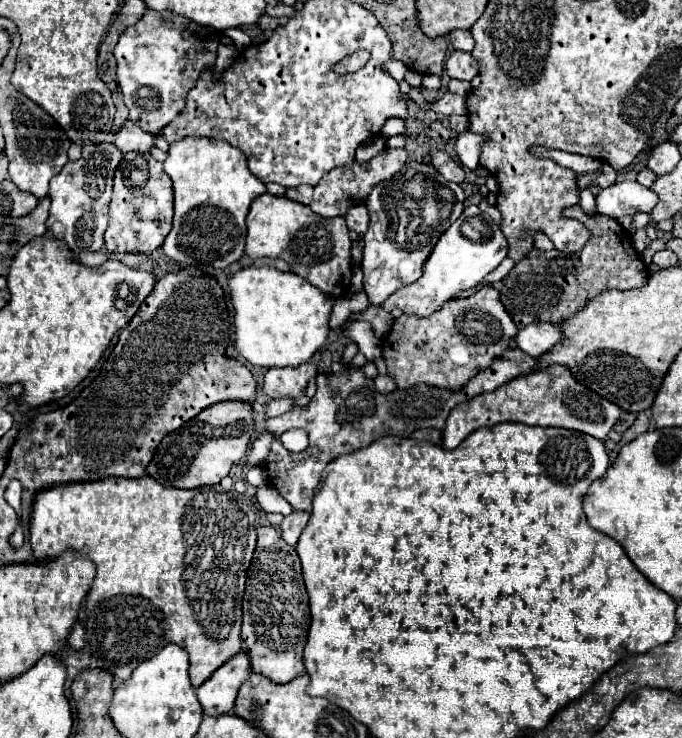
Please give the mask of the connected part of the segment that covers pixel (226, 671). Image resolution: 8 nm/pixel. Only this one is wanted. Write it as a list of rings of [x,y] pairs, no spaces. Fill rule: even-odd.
[[[240,652],[230,658],[224,666],[218,668],[202,686],[196,688],[196,696],[200,700],[202,712],[206,716],[230,714],[234,708],[234,700],[240,684],[250,674],[250,656],[248,652]]]

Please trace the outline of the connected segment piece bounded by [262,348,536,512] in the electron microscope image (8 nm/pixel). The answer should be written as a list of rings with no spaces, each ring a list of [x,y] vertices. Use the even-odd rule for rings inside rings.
[[[510,348],[502,356],[492,360],[492,364],[484,372],[478,372],[468,382],[468,388],[464,388],[464,392],[448,392],[444,388],[416,384],[406,390],[396,388],[394,392],[380,394],[374,388],[372,380],[366,378],[360,368],[348,368],[340,374],[322,372],[316,378],[318,392],[306,408],[292,408],[290,412],[286,412],[278,418],[266,420],[266,432],[270,432],[274,436],[274,442],[270,444],[270,454],[262,464],[268,472],[268,484],[272,488],[276,488],[278,494],[294,510],[310,512],[314,486],[320,482],[322,470],[326,468],[326,464],[332,462],[336,456],[366,448],[384,436],[410,436],[414,430],[444,428],[444,422],[456,404],[460,404],[472,396],[492,392],[516,376],[532,372],[534,364],[536,364],[536,360],[532,356],[524,354],[520,348]],[[334,388],[338,390],[336,396],[330,394]],[[290,428],[304,428],[308,432],[310,444],[304,452],[294,454],[282,446],[280,436]]]

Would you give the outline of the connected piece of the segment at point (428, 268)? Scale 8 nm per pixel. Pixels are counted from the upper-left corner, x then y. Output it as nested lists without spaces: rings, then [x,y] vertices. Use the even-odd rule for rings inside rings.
[[[468,206],[460,214],[460,218],[442,234],[434,252],[424,264],[424,274],[418,282],[400,288],[384,302],[384,310],[392,312],[394,308],[404,310],[404,314],[430,316],[444,302],[448,302],[460,290],[468,290],[484,280],[488,272],[492,272],[508,254],[508,240],[502,234],[500,226],[478,206]]]

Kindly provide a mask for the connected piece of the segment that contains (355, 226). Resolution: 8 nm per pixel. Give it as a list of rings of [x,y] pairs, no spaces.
[[[358,204],[358,206],[352,206],[346,214],[346,224],[350,230],[356,230],[360,236],[364,236],[364,232],[368,230],[368,224],[370,224],[370,216],[368,216],[368,208],[366,204]]]

